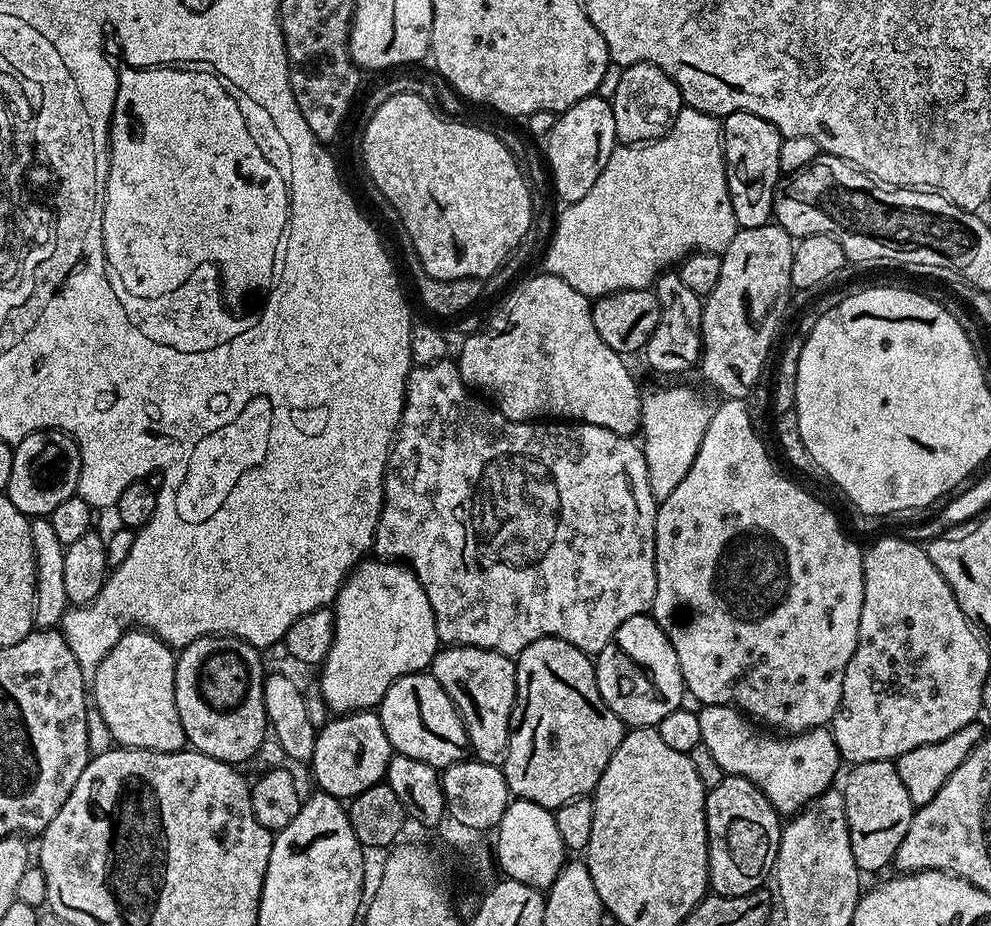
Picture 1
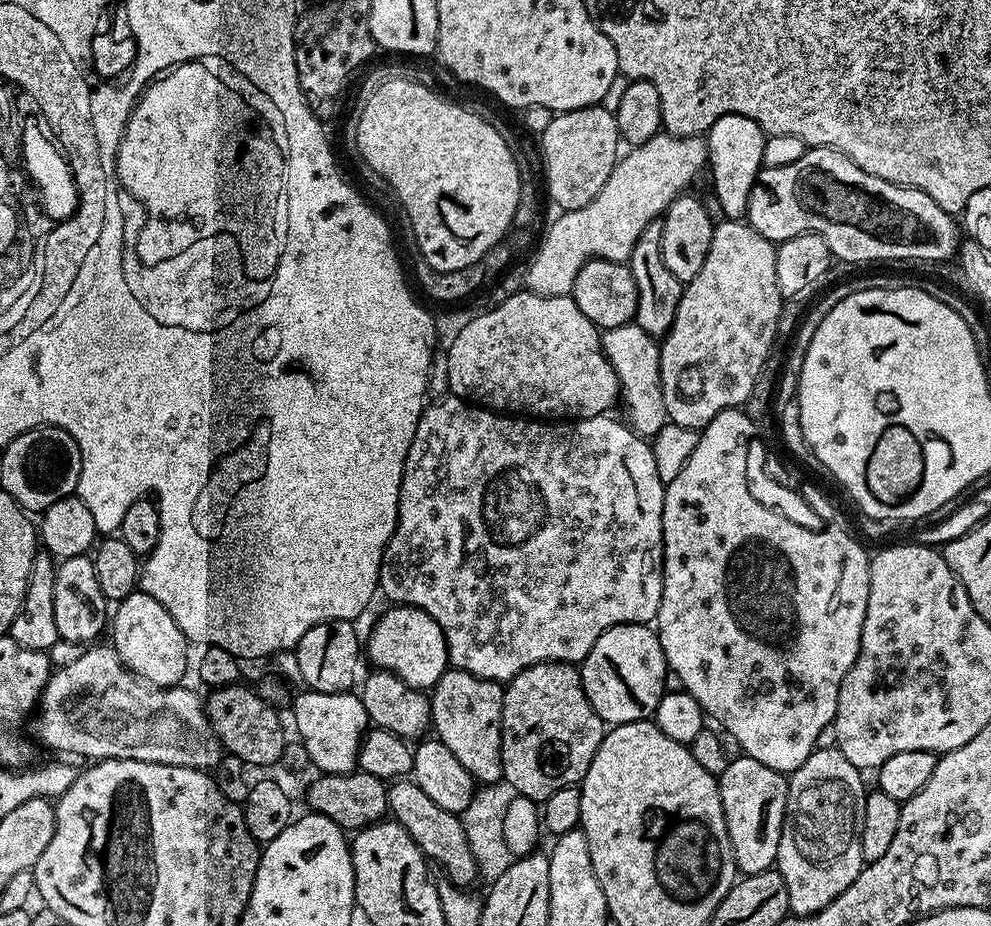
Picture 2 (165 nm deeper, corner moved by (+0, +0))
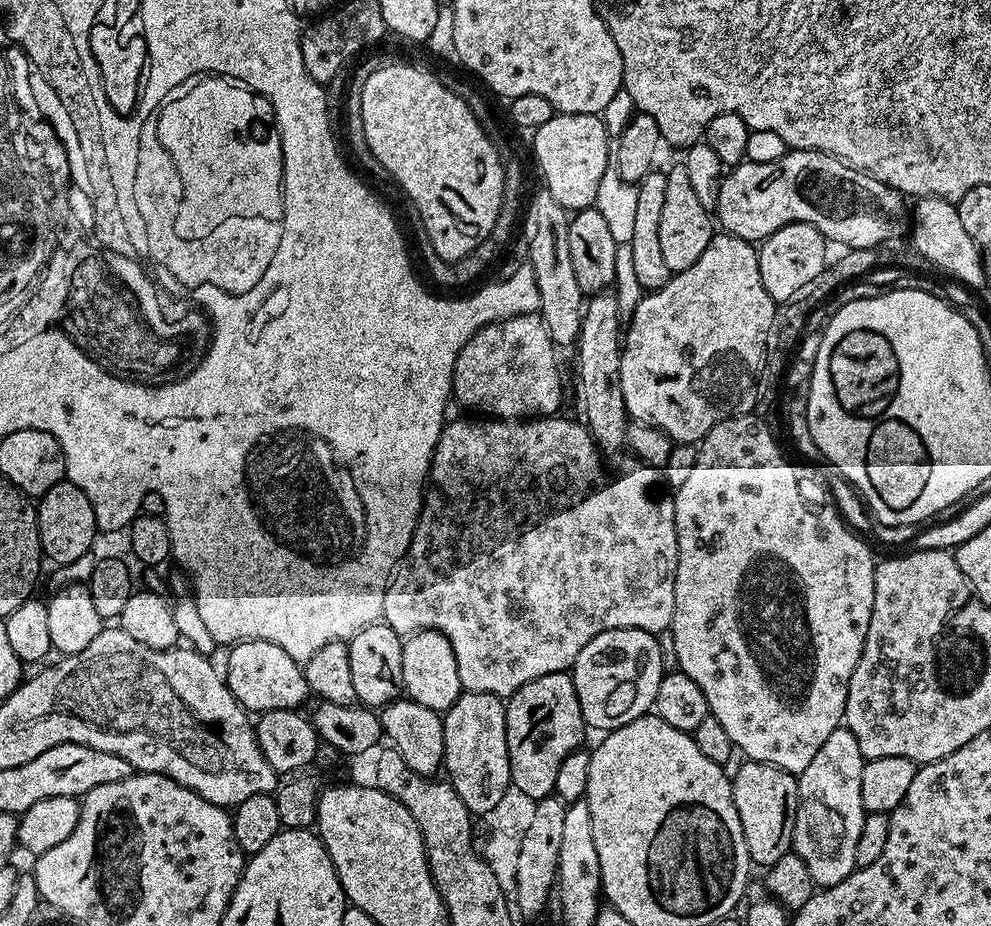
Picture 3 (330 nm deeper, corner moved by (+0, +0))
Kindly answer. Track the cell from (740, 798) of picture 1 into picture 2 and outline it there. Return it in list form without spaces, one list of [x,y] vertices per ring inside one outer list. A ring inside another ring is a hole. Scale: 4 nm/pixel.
[[[743,754],[729,759],[726,770],[718,777],[722,810],[726,814],[726,830],[734,850],[737,869],[745,876],[769,871],[775,865],[778,842],[782,838],[782,822],[788,801],[788,781],[785,773],[775,772],[770,766]]]

